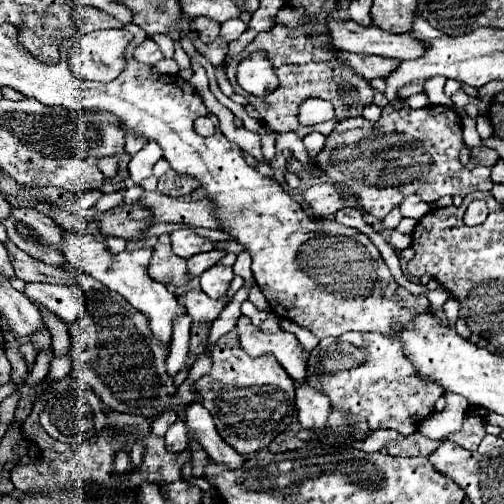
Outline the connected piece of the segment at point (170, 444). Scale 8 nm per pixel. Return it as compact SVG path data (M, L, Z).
M176 420L166 432L166 448L170 452L184 452L188 448L188 434L182 420Z

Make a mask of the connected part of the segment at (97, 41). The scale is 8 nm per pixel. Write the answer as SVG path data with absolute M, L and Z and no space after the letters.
M98 30L98 32L90 32L86 36L80 38L80 44L76 44L70 50L70 68L72 74L78 80L114 80L118 78L118 74L124 70L126 64L126 48L128 42L132 42L134 36L132 32L124 30Z

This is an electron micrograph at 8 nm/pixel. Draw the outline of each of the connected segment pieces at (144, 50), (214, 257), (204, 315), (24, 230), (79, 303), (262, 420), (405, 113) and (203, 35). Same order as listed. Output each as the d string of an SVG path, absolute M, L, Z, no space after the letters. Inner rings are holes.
M148 38L148 40L144 40L144 42L134 50L134 58L140 60L140 62L144 62L144 64L156 64L156 62L160 62L160 60L164 58L164 54L160 52L158 44Z
M210 250L210 252L202 252L202 254L196 254L188 260L188 268L190 268L190 276L200 276L204 270L208 270L210 266L214 266L226 252L224 250Z
M188 290L176 296L192 320L216 320L224 308L224 298L212 300L202 290Z
M12 208L10 216L4 220L4 226L8 238L32 258L50 266L66 262L60 254L62 232L58 224L36 208Z
M30 282L24 288L24 294L30 300L40 302L66 324L74 324L84 308L84 292L78 284L46 284L46 282Z
M236 330L224 334L214 344L214 348L210 348L210 356L210 372L194 384L194 392L200 396L200 404L212 414L216 430L238 454L248 456L264 450L280 432L290 426L296 416L294 380L286 374L274 356L248 356L240 348Z
M404 100L404 108L394 110L390 104L382 110L382 116L378 122L368 122L364 118L352 118L344 124L336 126L336 130L326 138L326 146L316 156L316 164L320 170L334 182L340 184L340 188L352 190L350 194L362 204L362 208L376 216L386 218L386 214L398 206L406 196L418 194L424 202L438 202L442 196L468 196L474 190L492 190L490 172L492 166L500 160L498 152L486 146L468 148L470 150L470 162L460 162L460 150L464 146L462 140L462 118L448 106L426 106L420 110L412 110Z
M194 18L194 24L196 24L196 30L200 34L200 40L204 44L210 44L218 38L220 34L220 24L216 24L216 20L208 20L208 18Z

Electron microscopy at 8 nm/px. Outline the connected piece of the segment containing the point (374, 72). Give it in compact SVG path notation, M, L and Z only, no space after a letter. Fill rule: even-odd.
M342 52L338 56L340 56L340 60L348 62L356 72L360 72L368 80L372 80L372 78L388 78L400 66L400 60L382 58L382 56L370 56L370 54Z

